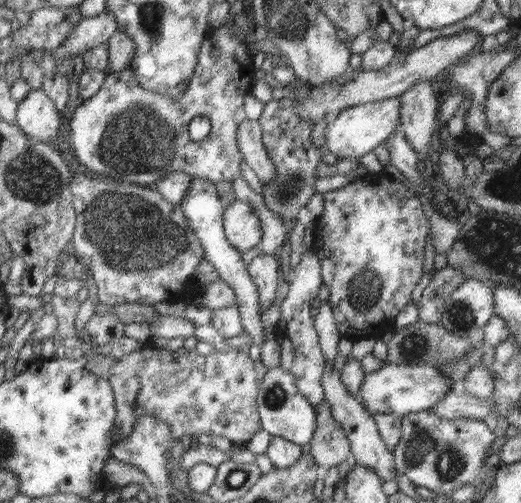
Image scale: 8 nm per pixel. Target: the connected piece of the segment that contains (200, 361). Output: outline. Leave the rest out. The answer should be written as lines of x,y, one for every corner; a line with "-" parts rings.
148,342
140,350
125,354
115,361
107,356
92,358
88,367
94,374
108,379
112,385
116,412
114,425
120,427
124,437
132,433
134,425
143,414
153,414
158,420
164,421
170,427
170,435
174,440
191,436
196,441
198,435
206,434
212,437
223,436
231,444
245,446
256,432
262,430
258,414
258,391
267,368
261,359
252,360
242,350
230,349
202,355
194,349
182,347
170,351
154,347

